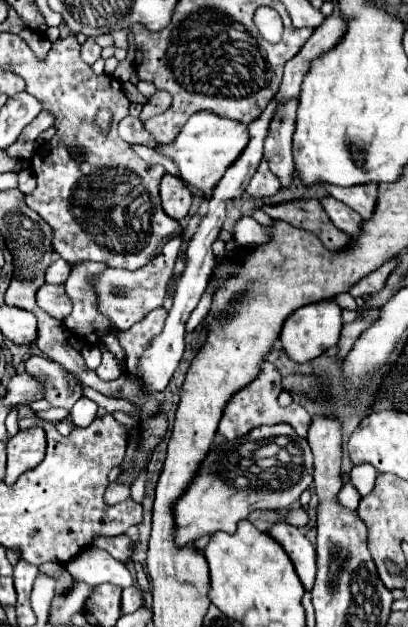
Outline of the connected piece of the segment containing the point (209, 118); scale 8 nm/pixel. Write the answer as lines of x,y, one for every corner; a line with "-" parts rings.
199,111
197,115
189,117
189,121
183,125
173,143
157,145
155,151
175,163
175,167
179,169
179,177
183,181
187,181
191,187
203,193
209,193
223,177
229,163
233,163
233,159
237,159
237,155
245,149
245,143
247,135
243,123
233,123
209,111

